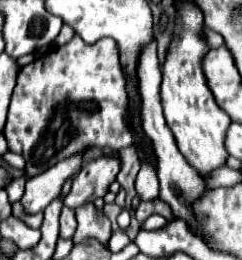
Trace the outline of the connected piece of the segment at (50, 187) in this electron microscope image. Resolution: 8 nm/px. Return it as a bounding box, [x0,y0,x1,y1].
[21,153,83,213]

